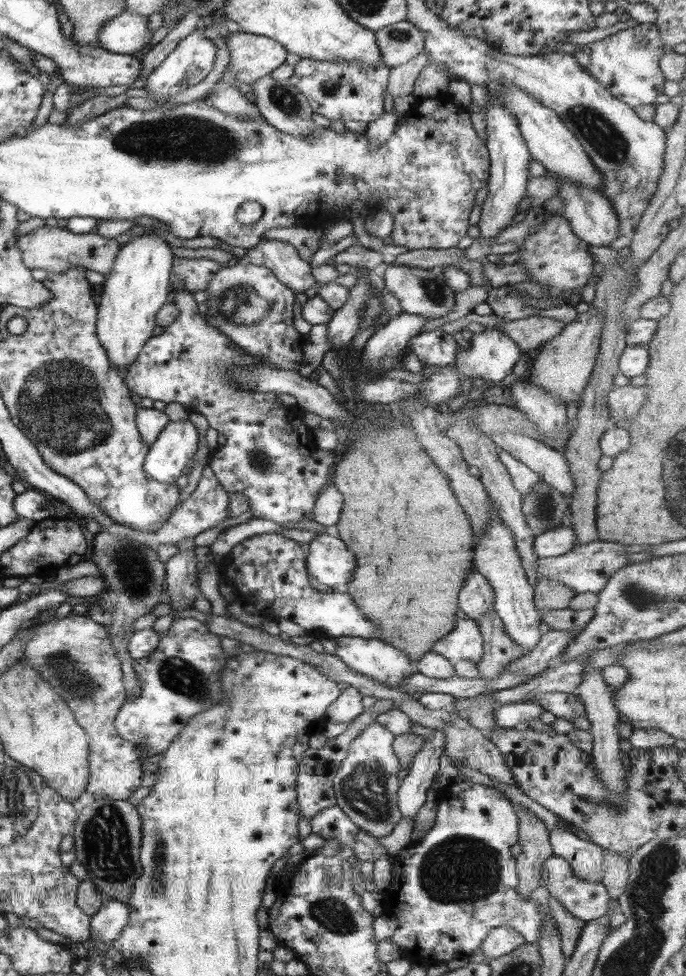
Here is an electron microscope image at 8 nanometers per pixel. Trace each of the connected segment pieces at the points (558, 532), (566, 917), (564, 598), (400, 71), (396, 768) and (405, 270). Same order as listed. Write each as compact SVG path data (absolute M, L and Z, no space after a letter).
M571 525L556 526L554 530L539 533L533 544L536 557L556 557L572 551L576 544L576 534Z
M550 895L550 899L548 899L548 904L550 904L550 914L554 916L554 921L558 924L564 957L568 958L573 954L582 928L584 928L587 922L578 919L574 913L570 913L570 911L552 895Z
M540 579L535 585L534 603L541 616L542 613L569 608L574 598L575 593L564 584Z
M423 51L410 62L390 69L387 91L392 97L403 97L413 92L420 72L429 64L428 51Z
M378 721L368 724L358 732L348 745L348 755L340 763L333 785L337 805L346 813L360 830L367 831L376 838L392 834L402 813L398 808L398 789L404 774L392 741L396 735Z
M390 261L384 270L386 290L390 291L402 305L403 312L422 316L426 320L436 320L452 312L455 305L456 292L446 284L446 279L441 275L441 268L436 267L430 270L402 266L398 262Z

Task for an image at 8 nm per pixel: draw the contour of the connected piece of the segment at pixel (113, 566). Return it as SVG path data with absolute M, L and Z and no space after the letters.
M101 530L94 535L93 544L94 558L92 561L101 570L101 575L98 578L102 578L108 584L108 590L102 595L98 595L100 600L86 605L90 611L84 616L89 616L91 620L108 628L112 643L116 647L116 655L120 659L122 673L124 673L122 678L127 697L139 696L139 681L136 672L134 672L134 666L132 666L134 658L128 652L128 639L133 632L136 632L133 623L140 616L149 614L150 609L160 603L160 594L164 591L165 569L156 551L146 546L139 546L138 542L130 542L130 540L122 538L120 534L112 536L112 534Z

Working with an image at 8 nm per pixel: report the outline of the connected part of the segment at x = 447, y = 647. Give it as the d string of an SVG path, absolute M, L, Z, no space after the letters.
M456 617L452 631L432 645L432 652L442 655L454 666L460 660L478 664L484 653L484 640L474 619Z

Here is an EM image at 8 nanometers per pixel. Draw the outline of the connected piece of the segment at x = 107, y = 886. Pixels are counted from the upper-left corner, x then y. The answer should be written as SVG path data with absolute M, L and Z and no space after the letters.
M98 798L82 809L76 819L73 833L76 859L86 868L87 879L96 884L104 900L116 899L128 904L132 885L142 871L141 822L135 803L110 798Z

